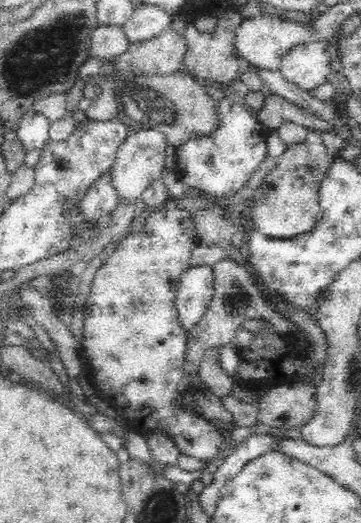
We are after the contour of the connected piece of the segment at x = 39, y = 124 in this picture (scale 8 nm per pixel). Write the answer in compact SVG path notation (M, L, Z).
M31 111L24 114L16 133L17 140L26 152L34 148L43 148L50 140L50 123L51 120L39 112Z

